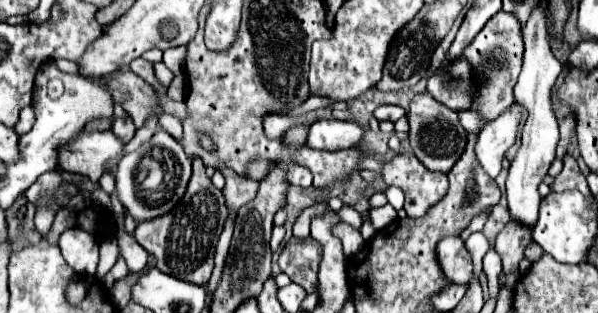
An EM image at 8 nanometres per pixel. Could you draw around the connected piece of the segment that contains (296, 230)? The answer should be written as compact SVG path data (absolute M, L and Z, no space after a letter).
M318 203L318 205L314 205L314 207L308 207L308 209L304 209L304 211L298 215L298 219L296 219L296 223L293 225L293 236L300 239L308 237L310 235L310 221L312 221L314 213L322 211L324 207L326 207L324 203Z

